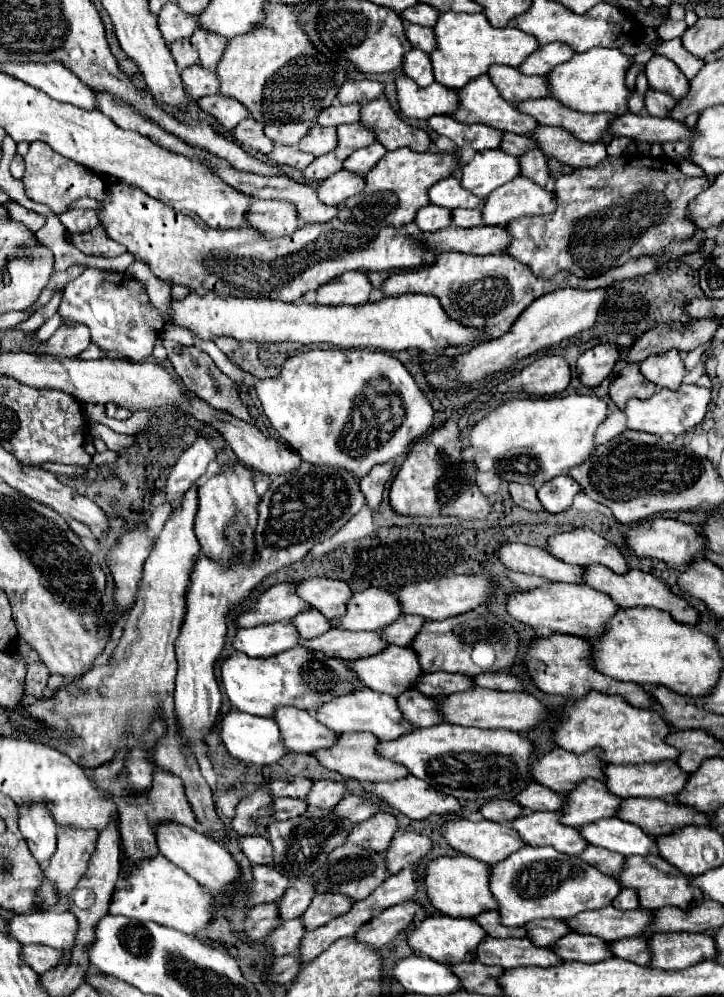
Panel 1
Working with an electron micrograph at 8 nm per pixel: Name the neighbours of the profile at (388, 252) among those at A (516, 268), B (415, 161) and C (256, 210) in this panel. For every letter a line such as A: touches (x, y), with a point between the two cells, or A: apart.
A: touches (407, 269)
B: touches (374, 226)
C: touches (272, 238)

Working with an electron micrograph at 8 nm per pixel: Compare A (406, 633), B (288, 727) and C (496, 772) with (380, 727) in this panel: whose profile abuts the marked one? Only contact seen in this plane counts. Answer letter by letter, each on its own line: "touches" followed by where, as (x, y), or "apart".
A: apart
B: touches (322, 723)
C: touches (397, 738)

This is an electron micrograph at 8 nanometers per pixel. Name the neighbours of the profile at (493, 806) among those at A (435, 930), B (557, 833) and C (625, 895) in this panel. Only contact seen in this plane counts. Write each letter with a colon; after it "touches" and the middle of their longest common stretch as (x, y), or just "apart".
A: apart
B: touches (516, 816)
C: apart

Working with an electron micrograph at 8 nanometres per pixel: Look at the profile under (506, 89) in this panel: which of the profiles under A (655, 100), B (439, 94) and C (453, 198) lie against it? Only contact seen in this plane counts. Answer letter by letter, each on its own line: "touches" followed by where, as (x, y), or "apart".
A: apart
B: apart
C: apart

